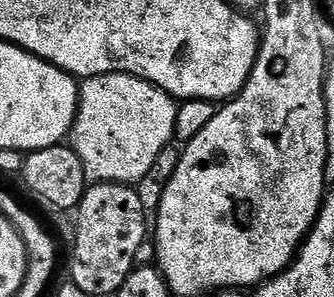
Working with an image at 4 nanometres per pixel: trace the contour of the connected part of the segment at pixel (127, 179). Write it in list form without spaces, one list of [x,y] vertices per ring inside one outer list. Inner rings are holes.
[[[127,72],[87,76],[81,81],[78,93],[78,117],[68,137],[69,147],[84,162],[84,174],[87,181],[96,184],[137,185],[158,164],[162,151],[175,139],[174,127],[178,104],[174,97],[160,90],[144,78],[136,78]]]

